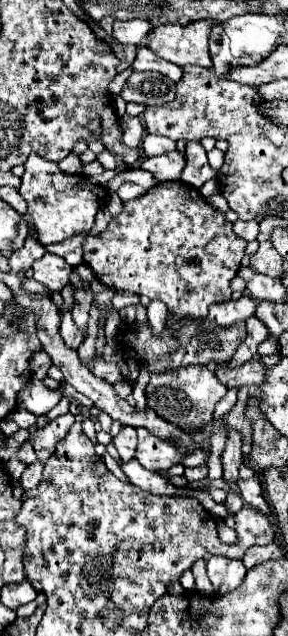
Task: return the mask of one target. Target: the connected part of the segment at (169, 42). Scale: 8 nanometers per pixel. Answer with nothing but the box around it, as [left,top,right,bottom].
[150,21,216,67]

